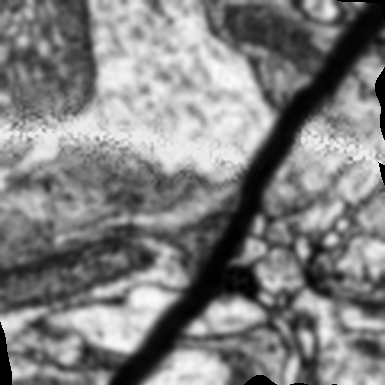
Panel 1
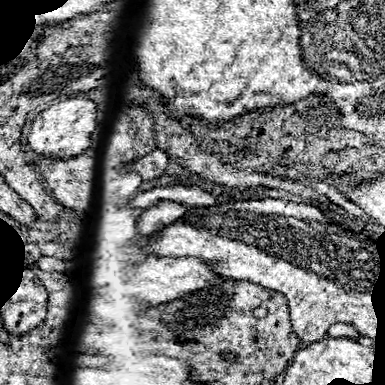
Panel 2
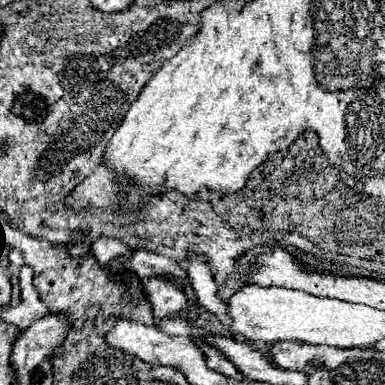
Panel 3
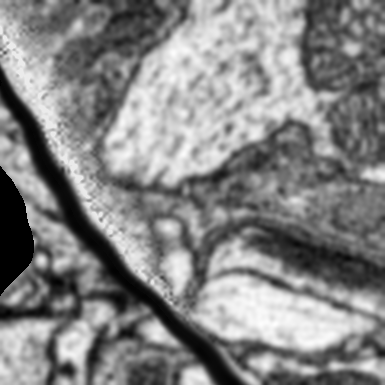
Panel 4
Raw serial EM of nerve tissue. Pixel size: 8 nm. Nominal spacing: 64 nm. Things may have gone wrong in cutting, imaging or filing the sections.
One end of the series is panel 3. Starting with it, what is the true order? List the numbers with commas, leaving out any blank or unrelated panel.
3, 4, 1, 2

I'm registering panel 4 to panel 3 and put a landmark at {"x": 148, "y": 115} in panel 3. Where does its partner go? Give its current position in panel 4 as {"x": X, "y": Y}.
{"x": 133, "y": 119}

